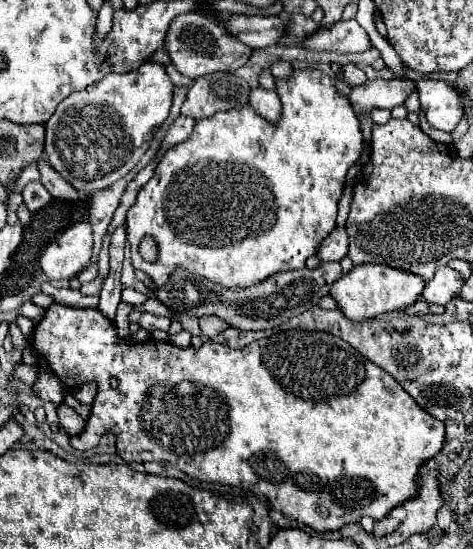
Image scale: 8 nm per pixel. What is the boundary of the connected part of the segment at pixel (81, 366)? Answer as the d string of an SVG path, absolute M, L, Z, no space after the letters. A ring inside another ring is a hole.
M52 303L46 309L42 321L34 327L32 347L34 347L34 353L44 359L44 363L48 365L52 375L58 377L60 383L66 385L68 389L76 389L84 383L98 385L96 397L92 403L92 411L88 417L88 427L80 435L70 437L70 445L74 449L80 449L80 451L92 449L98 445L98 439L104 433L114 433L118 455L126 463L148 463L148 461L170 463L198 481L212 481L212 483L242 487L246 491L262 495L266 499L266 503L272 509L280 511L284 517L300 521L320 533L336 531L348 523L358 523L364 515L368 515L372 519L382 519L382 517L386 517L386 513L392 507L414 497L418 493L416 483L414 483L416 475L418 475L418 467L424 461L432 459L442 449L442 443L444 443L444 423L442 421L438 421L432 415L428 415L426 411L422 411L414 403L414 399L400 387L400 383L394 381L386 371L382 371L380 367L370 363L362 353L358 353L346 341L342 341L340 337L334 337L330 333L302 331L302 329L300 331L284 331L284 333L276 333L268 339L258 339L258 341L246 345L244 349L230 349L228 345L220 345L214 341L206 341L200 349L196 349L192 345L176 347L172 343L162 343L162 341L154 341L154 339L148 339L144 343L128 343L126 339L118 337L114 323L106 315L102 315L98 309L76 309L76 307ZM110 377L118 379L116 389L108 387Z

